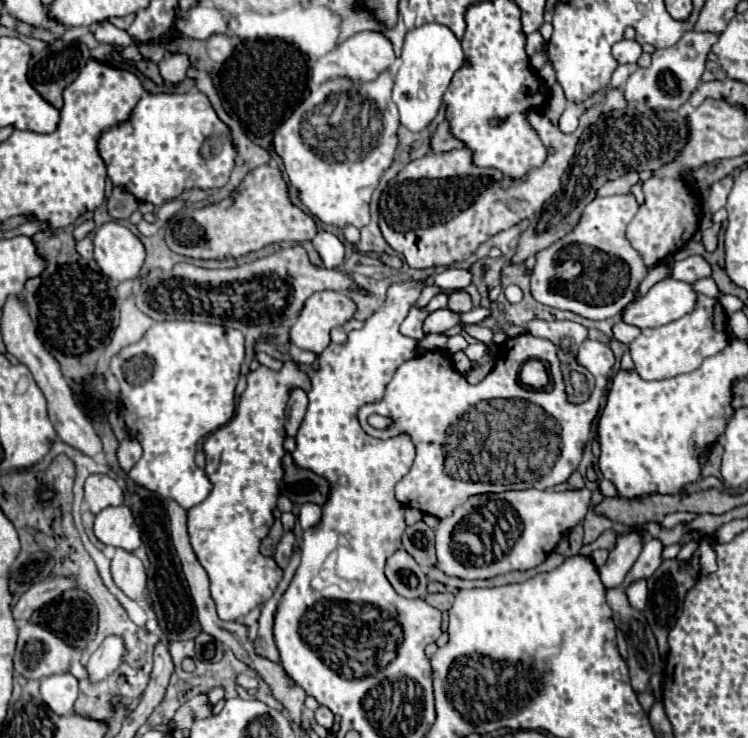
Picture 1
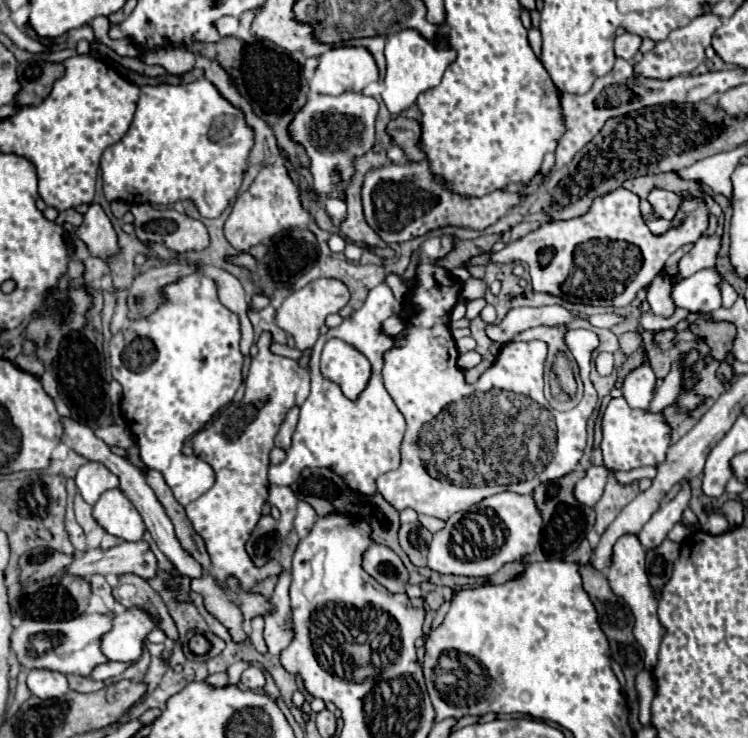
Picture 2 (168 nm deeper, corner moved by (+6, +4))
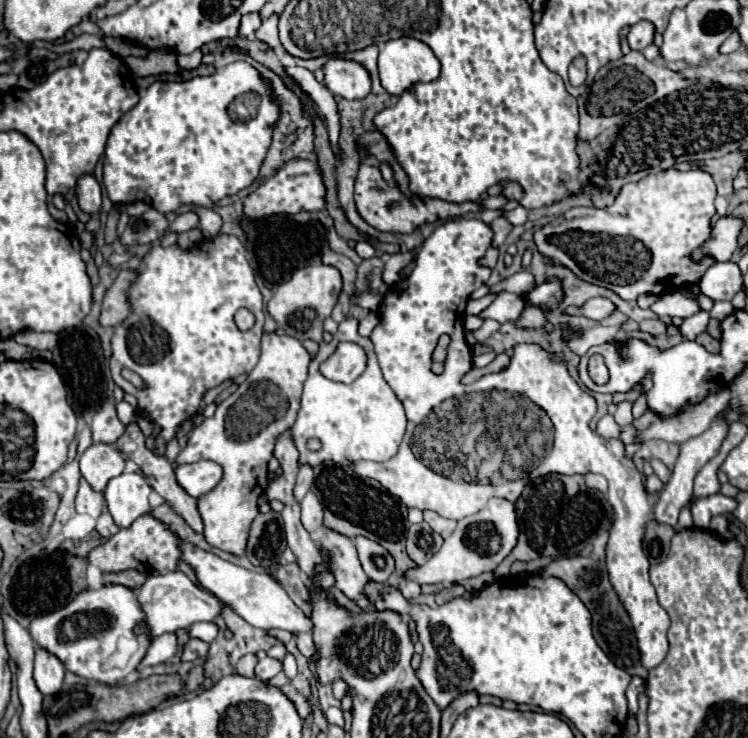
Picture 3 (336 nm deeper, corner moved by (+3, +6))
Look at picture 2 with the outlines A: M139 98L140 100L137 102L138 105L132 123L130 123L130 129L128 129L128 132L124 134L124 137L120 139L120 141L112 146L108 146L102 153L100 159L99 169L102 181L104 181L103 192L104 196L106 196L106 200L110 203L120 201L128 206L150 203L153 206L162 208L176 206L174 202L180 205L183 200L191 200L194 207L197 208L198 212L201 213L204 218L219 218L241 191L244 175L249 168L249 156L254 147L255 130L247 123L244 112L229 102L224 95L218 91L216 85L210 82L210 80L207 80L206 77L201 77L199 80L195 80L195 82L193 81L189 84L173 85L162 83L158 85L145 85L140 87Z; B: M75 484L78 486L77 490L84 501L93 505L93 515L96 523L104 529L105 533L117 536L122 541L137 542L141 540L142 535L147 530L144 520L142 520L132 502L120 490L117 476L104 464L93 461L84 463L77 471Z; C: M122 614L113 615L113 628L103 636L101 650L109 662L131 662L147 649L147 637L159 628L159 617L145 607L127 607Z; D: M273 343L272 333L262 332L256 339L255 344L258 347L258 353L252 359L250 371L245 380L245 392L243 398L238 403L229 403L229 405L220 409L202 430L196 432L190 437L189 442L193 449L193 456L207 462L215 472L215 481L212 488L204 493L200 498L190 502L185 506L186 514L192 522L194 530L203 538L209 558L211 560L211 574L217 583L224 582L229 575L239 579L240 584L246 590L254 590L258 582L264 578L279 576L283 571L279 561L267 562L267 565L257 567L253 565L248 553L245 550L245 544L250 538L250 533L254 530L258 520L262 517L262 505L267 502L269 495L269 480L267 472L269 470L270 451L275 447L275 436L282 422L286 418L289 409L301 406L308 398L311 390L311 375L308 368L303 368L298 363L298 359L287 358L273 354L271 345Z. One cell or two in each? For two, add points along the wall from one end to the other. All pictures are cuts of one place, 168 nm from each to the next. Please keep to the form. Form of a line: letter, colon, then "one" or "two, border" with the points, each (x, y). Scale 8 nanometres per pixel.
A: one
B: two, border (118, 487), (108, 489), (93, 505)
C: one
D: one

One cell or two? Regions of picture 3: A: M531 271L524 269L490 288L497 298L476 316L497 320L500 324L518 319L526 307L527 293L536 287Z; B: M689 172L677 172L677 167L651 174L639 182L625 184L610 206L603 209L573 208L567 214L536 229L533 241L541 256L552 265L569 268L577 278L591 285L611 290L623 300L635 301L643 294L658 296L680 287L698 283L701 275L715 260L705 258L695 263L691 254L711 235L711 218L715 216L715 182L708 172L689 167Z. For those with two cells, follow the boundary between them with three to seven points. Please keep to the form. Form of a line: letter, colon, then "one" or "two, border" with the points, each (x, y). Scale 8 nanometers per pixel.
A: two, border (497, 294), (503, 290), (510, 290), (519, 293), (525, 299)
B: one

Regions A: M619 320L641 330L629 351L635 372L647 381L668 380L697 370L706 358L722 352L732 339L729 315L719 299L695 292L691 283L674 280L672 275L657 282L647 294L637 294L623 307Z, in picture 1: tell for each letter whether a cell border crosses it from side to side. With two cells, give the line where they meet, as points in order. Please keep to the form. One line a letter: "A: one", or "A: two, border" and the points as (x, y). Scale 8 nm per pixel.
A: two, border (697, 293), (694, 299), (694, 307), (690, 311), (664, 325), (644, 328), (641, 331)

